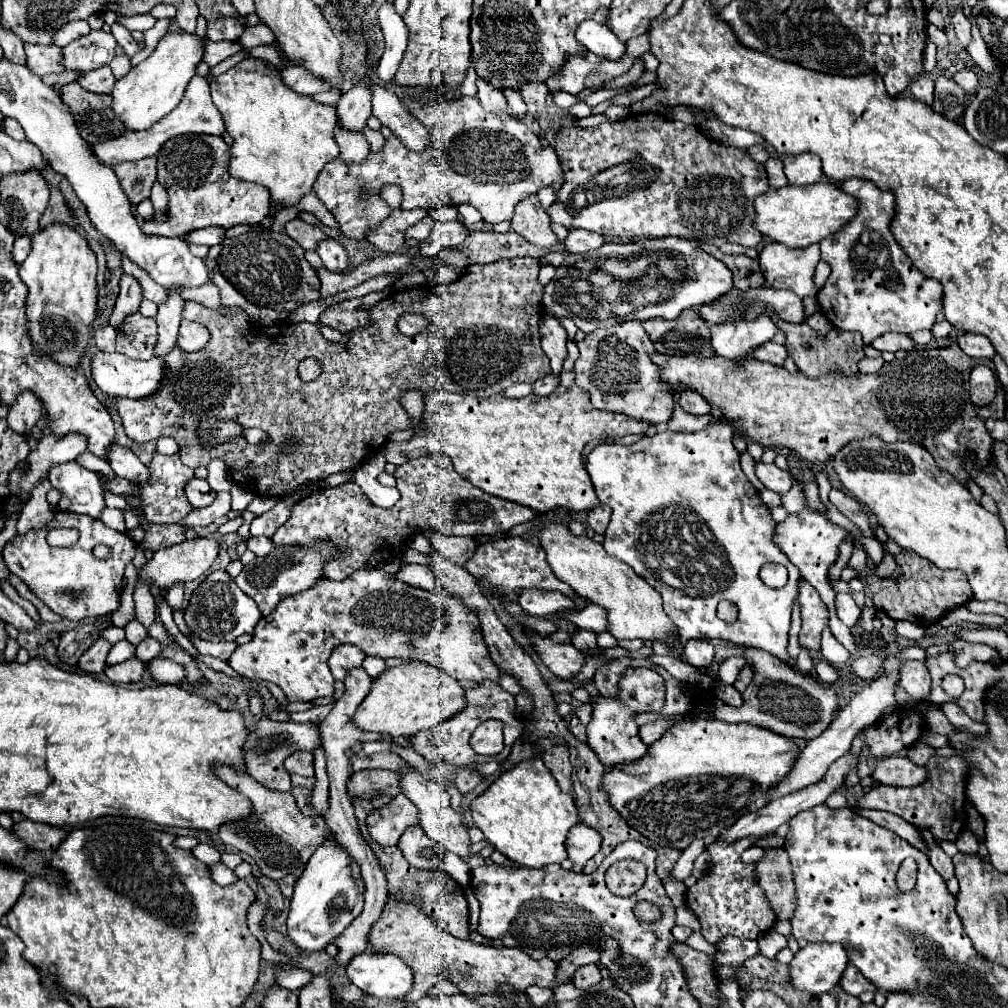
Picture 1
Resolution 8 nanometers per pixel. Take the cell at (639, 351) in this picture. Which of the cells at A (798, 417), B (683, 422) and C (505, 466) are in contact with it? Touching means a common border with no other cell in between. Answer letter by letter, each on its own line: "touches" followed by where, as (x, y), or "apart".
A: touches (655, 366)
B: touches (670, 414)
C: touches (590, 398)

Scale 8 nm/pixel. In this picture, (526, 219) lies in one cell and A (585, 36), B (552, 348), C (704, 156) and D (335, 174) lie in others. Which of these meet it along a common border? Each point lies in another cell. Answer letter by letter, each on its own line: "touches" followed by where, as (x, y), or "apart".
A: apart
B: apart
C: touches (548, 217)
D: touches (519, 201)

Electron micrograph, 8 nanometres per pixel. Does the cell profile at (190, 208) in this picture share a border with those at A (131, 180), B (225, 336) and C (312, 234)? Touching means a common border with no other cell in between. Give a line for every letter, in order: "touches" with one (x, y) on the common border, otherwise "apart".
A: touches (155, 168)
B: apart
C: apart

